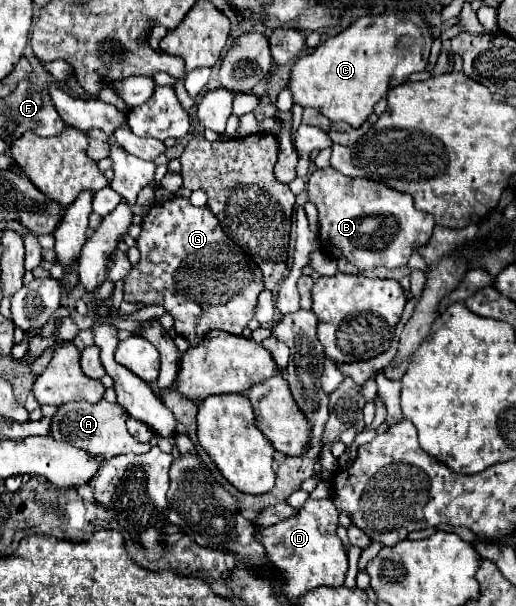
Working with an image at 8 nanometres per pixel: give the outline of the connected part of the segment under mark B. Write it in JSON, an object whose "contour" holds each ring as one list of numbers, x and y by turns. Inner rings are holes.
{"contour":[[335,168,315,170,307,180,309,200,317,204,319,210,319,242,321,248,333,258,347,258,361,272,367,272,377,266,385,268,403,268,407,266,413,246,423,246,431,240,431,232,435,226,435,218,431,214,419,212,413,206,413,196,405,192,397,192,383,182,373,182,369,178,349,178]]}

